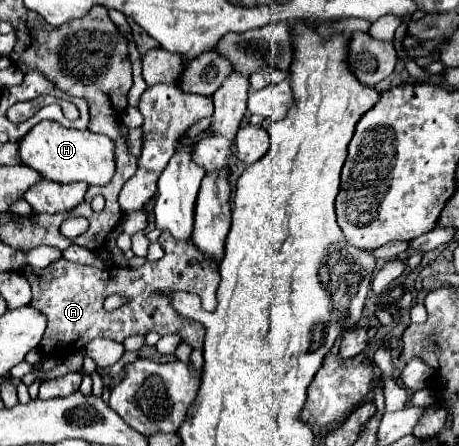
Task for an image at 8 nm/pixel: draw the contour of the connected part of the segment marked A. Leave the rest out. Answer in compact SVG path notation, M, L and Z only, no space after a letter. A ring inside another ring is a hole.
M162 232L158 242L164 248L164 258L158 262L146 262L140 268L106 268L98 270L94 266L74 264L64 258L48 264L42 270L32 270L28 276L28 266L20 270L24 278L32 286L32 302L30 306L42 312L48 318L48 328L44 332L44 338L40 342L40 350L44 356L52 358L66 358L68 354L76 354L76 350L82 350L86 344L90 344L94 338L110 338L116 342L122 342L126 336L132 334L178 334L186 344L190 344L194 350L202 350L204 344L204 328L200 322L188 320L178 316L166 298L154 296L156 290L184 290L200 294L206 310L216 308L216 290L220 282L218 266L196 250L192 242L178 242L168 232ZM110 294L126 296L126 304L120 310L114 310L108 314L104 309L104 300Z

